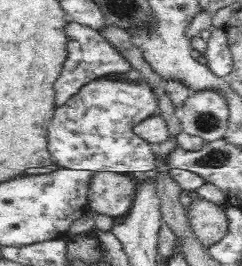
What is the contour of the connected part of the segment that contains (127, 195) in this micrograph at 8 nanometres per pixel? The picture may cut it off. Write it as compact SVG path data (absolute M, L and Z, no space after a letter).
M95 173L88 186L88 206L95 214L121 216L132 207L137 186L131 174Z

